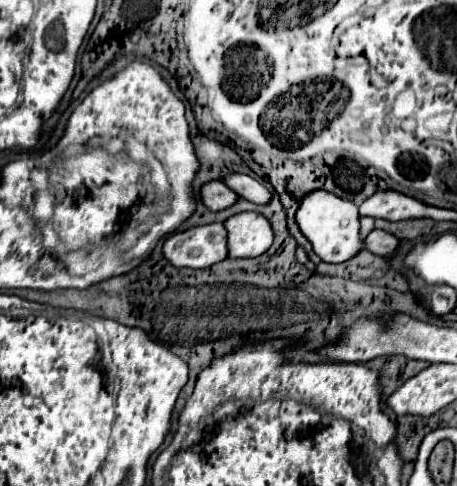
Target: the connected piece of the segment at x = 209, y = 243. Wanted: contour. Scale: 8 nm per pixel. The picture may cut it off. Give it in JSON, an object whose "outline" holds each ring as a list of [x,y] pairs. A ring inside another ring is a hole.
{"outline":[[[208,223],[176,231],[164,239],[162,253],[174,267],[210,267],[228,257],[226,229],[222,223]]]}

